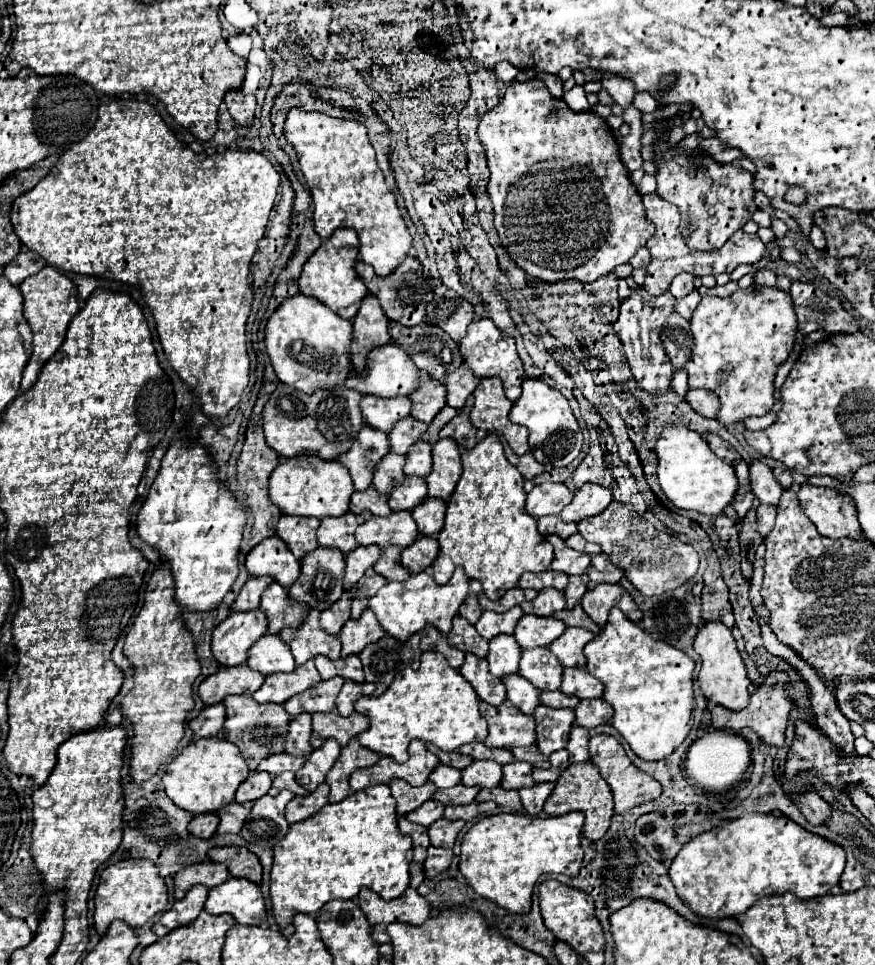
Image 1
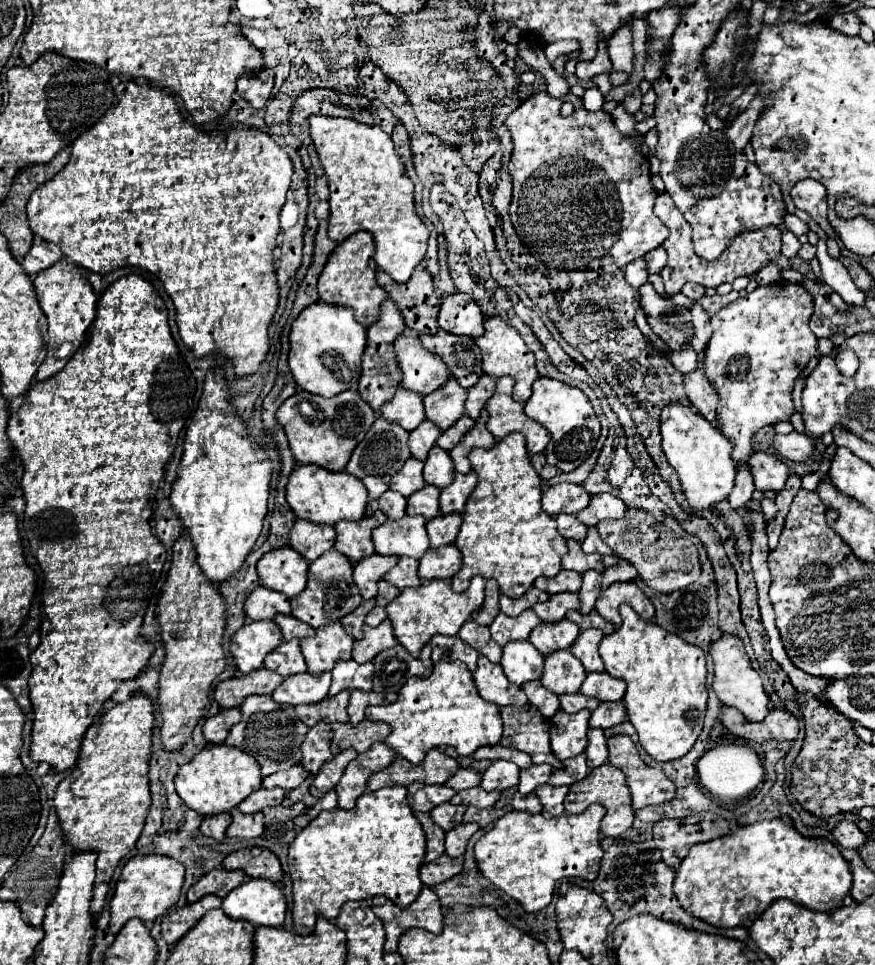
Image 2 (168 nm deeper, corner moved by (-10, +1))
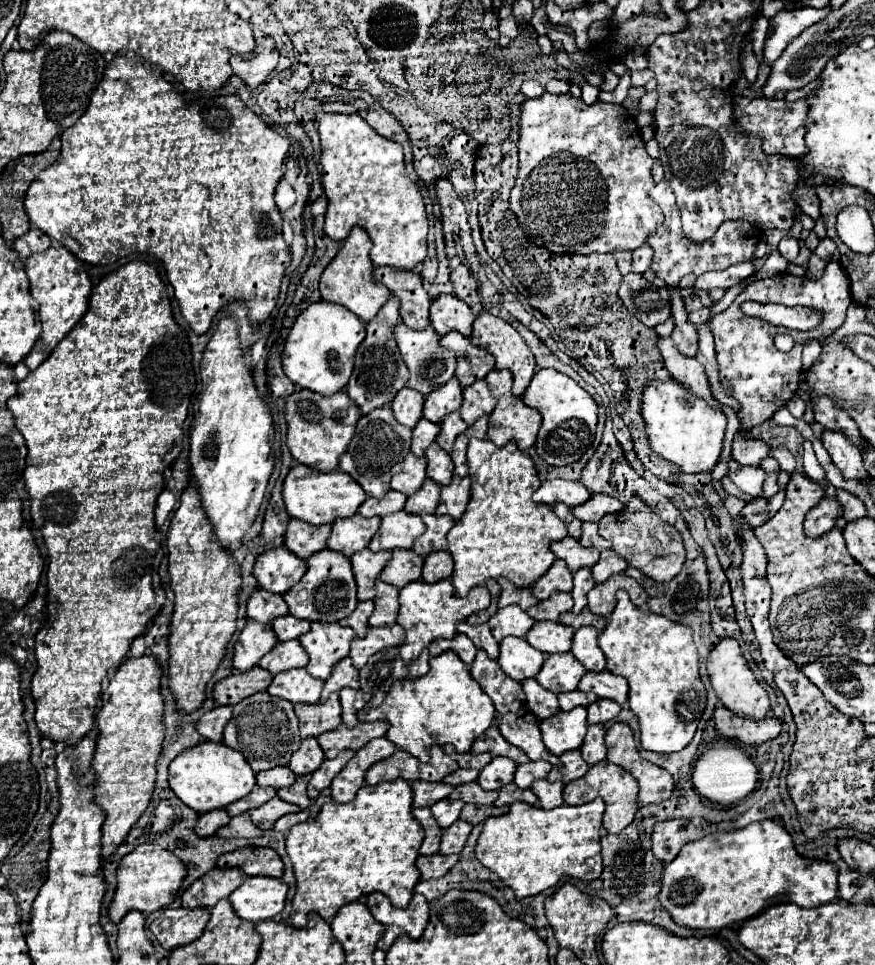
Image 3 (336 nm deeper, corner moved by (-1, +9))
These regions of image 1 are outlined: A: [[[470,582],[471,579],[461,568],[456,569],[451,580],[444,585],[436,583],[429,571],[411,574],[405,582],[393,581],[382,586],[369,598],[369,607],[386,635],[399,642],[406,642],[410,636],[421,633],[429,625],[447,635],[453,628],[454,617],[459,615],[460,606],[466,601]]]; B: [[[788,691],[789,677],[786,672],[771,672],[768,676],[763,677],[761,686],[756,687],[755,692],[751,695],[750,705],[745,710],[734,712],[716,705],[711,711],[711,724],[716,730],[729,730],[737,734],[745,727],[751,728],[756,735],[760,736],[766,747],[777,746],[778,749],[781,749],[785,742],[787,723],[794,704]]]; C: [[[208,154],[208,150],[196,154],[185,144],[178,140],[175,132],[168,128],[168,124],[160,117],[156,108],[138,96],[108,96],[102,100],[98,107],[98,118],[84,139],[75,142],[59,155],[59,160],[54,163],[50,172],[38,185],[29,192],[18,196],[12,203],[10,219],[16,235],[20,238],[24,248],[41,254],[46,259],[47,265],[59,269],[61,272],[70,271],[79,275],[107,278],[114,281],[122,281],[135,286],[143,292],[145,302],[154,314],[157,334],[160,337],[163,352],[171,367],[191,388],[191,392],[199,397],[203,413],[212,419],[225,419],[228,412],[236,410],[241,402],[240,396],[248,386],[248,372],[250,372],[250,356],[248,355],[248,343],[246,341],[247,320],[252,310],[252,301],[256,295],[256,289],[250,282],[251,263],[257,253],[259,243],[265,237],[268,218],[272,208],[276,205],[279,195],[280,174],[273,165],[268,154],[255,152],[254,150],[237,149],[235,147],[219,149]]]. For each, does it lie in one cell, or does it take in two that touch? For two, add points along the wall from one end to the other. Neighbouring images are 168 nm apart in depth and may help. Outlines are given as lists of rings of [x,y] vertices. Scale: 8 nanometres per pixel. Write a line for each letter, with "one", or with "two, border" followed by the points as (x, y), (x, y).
A: one
B: one
C: one

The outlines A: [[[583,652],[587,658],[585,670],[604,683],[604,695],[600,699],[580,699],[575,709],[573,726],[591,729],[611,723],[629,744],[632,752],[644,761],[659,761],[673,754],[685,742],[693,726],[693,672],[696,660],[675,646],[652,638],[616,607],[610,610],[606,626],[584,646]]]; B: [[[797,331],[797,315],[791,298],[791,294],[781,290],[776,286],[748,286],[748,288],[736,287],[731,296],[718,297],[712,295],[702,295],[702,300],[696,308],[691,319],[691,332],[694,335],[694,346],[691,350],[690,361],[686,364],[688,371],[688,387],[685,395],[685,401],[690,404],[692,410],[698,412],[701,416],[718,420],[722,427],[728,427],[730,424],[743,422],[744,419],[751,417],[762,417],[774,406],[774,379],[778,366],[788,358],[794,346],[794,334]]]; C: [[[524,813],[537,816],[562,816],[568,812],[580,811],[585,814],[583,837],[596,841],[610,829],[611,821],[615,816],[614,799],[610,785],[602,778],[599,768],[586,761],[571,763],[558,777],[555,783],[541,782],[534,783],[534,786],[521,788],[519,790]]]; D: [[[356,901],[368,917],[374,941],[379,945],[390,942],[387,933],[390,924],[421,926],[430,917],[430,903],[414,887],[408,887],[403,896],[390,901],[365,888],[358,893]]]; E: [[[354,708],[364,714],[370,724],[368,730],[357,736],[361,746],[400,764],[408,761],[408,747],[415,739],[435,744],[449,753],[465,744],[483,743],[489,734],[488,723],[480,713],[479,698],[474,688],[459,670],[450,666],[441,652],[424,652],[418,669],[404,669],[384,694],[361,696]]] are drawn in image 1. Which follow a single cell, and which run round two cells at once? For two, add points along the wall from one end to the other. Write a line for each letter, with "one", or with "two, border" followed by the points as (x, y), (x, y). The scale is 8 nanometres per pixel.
A: two, border (603, 698), (613, 709), (611, 722)
B: two, border (689, 389), (710, 389), (715, 394), (718, 399), (715, 417)
C: two, border (555, 783), (553, 790), (543, 803), (543, 813)
D: one
E: one

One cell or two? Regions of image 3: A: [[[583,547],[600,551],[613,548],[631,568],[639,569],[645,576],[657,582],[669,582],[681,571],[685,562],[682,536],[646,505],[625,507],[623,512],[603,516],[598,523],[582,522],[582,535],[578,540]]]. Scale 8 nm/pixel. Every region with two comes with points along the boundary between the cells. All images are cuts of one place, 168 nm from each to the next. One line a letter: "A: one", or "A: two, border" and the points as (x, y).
A: two, border (598, 523), (598, 532), (612, 547)

